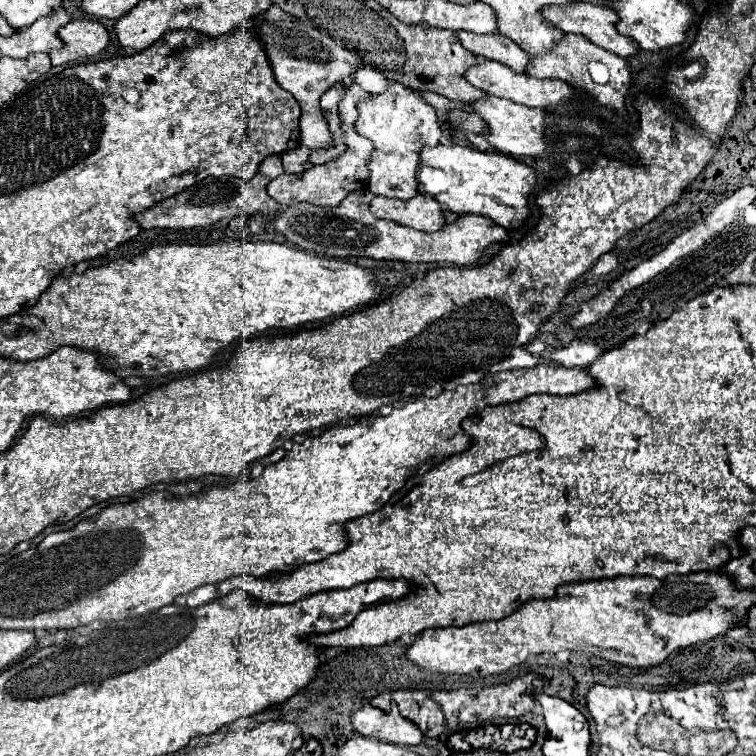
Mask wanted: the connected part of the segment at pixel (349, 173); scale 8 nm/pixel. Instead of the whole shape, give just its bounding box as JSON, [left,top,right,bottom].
[268,84,372,206]

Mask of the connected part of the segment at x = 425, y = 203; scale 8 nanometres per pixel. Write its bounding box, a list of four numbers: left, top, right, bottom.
[370,194,444,232]

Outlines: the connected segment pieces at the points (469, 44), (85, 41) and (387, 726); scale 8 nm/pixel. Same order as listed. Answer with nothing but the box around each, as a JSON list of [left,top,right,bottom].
[[456,32,530,74],[50,18,108,66],[352,706,422,746]]

